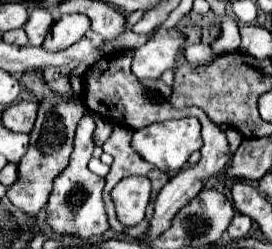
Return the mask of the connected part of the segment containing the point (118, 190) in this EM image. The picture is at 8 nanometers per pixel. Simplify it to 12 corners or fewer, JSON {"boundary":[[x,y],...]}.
{"boundary":[[124,177],[112,189],[118,221],[134,227],[150,201],[148,177]]}

